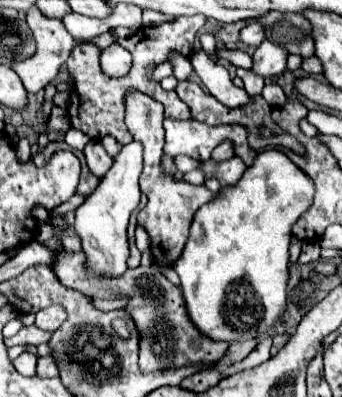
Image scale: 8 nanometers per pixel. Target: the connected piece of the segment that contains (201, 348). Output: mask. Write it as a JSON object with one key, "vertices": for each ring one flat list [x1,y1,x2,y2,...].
{"vertices":[[60,251,60,263,56,263,54,271,60,277,64,287,76,289,90,299,118,299,126,297,128,303,124,311,134,319,136,329,140,333,140,371,168,371,188,367,192,363,214,363,224,357,228,343,212,343,204,339,204,335,196,333,192,321,188,319,184,299,180,297,180,289,172,285,156,267,136,267,128,269,120,279,92,279,92,275,84,275,84,253,66,253]]}

